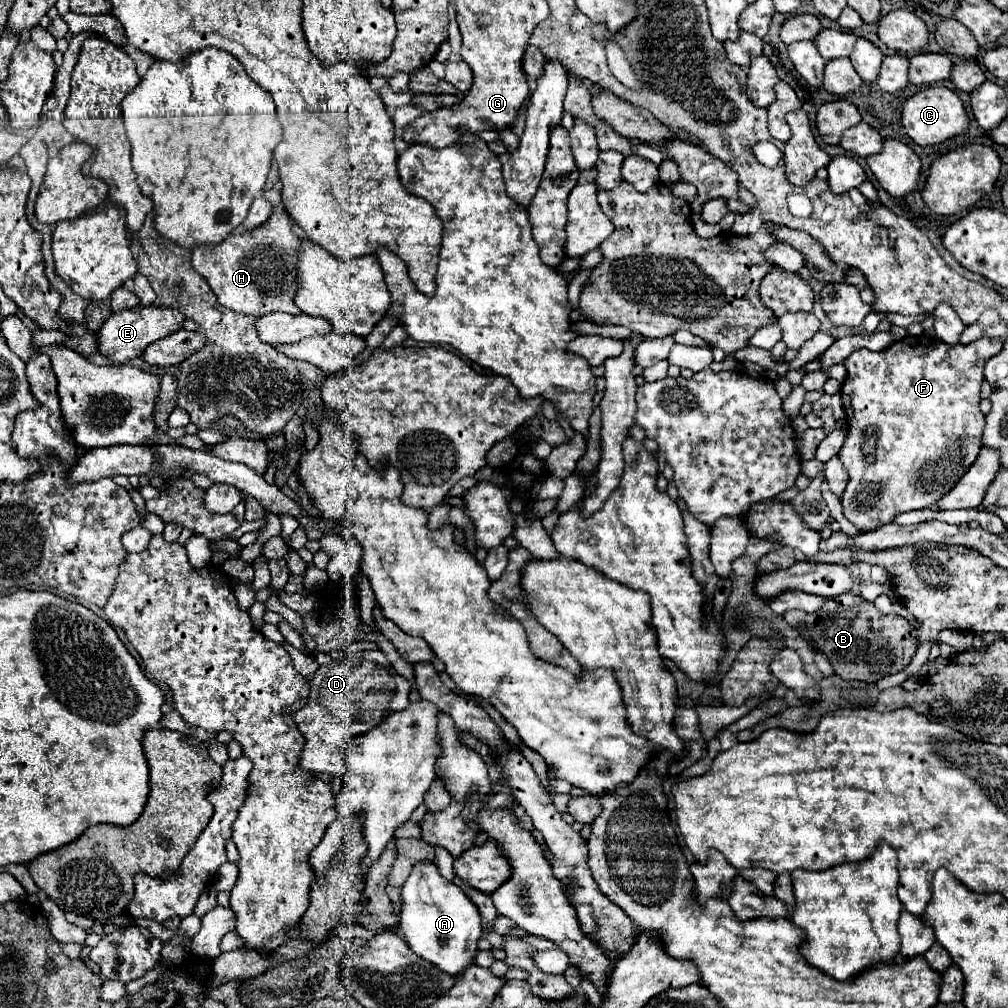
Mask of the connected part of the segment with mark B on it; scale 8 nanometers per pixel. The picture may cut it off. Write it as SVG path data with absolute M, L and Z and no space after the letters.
M854 592L830 598L828 606L816 614L790 610L784 618L796 630L800 624L806 624L808 636L828 656L834 672L838 672L844 680L860 680L870 684L888 674L896 674L910 662L918 648L916 636L906 618L896 614L880 614L872 602L866 602Z

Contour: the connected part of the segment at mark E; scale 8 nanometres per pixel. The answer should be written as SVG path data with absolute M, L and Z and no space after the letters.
M136 306L132 310L122 310L112 314L102 328L96 332L96 342L98 342L98 352L110 360L110 364L126 364L132 358L138 358L142 350L156 342L158 338L164 338L176 330L182 328L184 316L178 314L172 308L162 308L162 306Z

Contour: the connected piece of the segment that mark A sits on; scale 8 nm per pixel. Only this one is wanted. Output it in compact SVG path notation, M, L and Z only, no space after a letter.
M416 862L408 880L402 886L402 908L400 908L400 932L412 952L440 970L458 976L464 966L472 964L476 954L476 942L482 936L482 920L478 908L470 898L446 880L436 862Z

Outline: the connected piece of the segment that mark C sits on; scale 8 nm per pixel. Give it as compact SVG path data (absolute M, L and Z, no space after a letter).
M930 86L926 90L916 92L912 98L908 98L904 102L902 126L906 128L908 136L918 146L932 146L932 144L940 144L948 138L962 134L970 126L970 118L956 92L952 92L950 88L944 88L944 86Z

